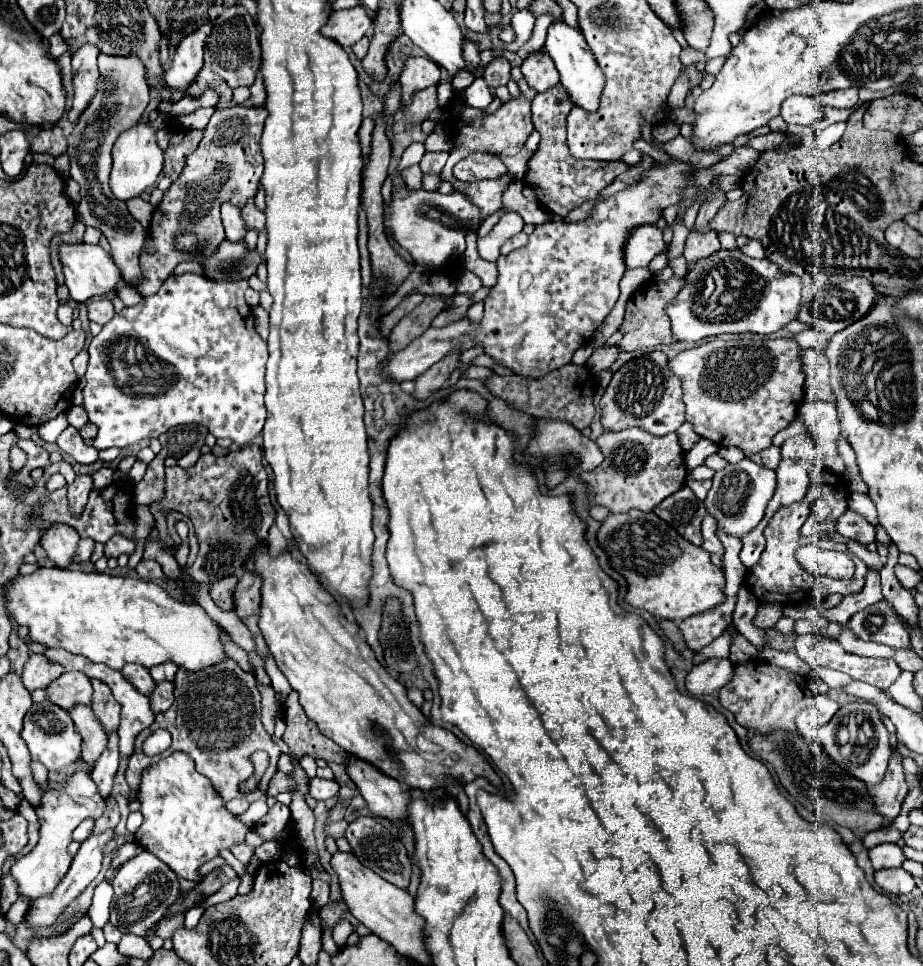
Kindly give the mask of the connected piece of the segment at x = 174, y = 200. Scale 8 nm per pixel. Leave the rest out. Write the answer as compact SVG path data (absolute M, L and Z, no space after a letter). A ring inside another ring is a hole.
M233 106L215 110L207 128L203 130L205 134L197 150L187 158L183 172L169 186L163 196L163 202L153 212L149 226L151 238L143 244L143 252L139 256L143 278L139 278L137 286L129 284L131 288L137 288L141 296L147 298L155 294L159 290L159 284L163 284L173 274L179 262L203 262L217 252L219 244L225 240L219 214L221 204L231 202L233 206L243 208L247 200L251 200L259 190L259 178L263 174L263 156L259 152L259 140L265 118L265 108ZM183 234L195 236L195 250L177 248L177 238Z

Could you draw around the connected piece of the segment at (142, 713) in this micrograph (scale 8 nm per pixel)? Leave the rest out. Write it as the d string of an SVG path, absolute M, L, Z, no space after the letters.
M59 648L45 650L43 654L45 654L51 662L63 664L67 670L83 672L83 674L87 674L89 678L97 678L97 680L105 682L105 684L111 688L115 700L121 704L121 726L119 726L119 732L117 732L117 734L119 734L119 750L121 750L121 756L127 756L127 758L129 758L131 752L133 752L133 740L135 740L135 736L137 736L143 728L151 726L153 720L155 720L155 714L153 714L151 706L149 706L149 698L147 698L145 694L141 694L137 688L133 688L133 684L127 682L125 676L123 676L119 670L107 668L107 664L95 664L95 662L87 660L85 656L77 656L77 654L71 654L71 652L67 652L67 650L59 650Z

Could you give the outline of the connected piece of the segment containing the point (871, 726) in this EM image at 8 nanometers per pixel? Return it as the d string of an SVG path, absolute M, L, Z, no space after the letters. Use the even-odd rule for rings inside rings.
M849 702L843 704L837 714L825 724L823 736L821 736L821 748L833 758L837 760L843 768L847 768L847 772L851 772L851 776L863 780L867 786L875 786L883 780L885 772L887 772L887 762L891 756L891 744L889 744L889 732L885 728L885 724L881 722L879 710L875 704L871 702ZM839 726L849 726L849 736L847 742L841 742L837 732Z

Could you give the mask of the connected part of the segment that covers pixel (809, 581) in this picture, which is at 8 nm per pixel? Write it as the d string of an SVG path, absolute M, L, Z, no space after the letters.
M795 502L787 508L781 508L767 524L765 528L765 538L767 538L767 548L759 560L759 564L755 568L751 568L745 576L745 582L749 584L749 588L755 592L755 596L763 602L775 602L781 598L781 602L787 598L787 604L789 602L795 602L795 600L809 600L811 602L819 602L823 596L827 594L833 594L833 592L839 592L843 596L849 596L849 594L857 594L863 590L863 584L865 584L865 576L869 572L869 568L865 566L863 560L859 560L849 548L845 542L835 542L835 550L839 552L845 552L853 562L855 562L855 576L851 580L833 580L833 578L817 578L813 576L811 572L807 572L805 568L801 568L801 564L797 562L795 558L795 552L799 546L805 546L809 542L809 538L805 538L799 530L803 526L803 522L807 520L807 510L809 504L807 502Z

